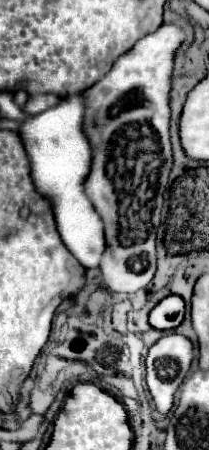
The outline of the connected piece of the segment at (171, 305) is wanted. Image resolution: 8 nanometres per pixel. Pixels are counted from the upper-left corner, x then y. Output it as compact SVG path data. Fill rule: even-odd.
M169 295L153 307L153 311L149 313L149 325L161 331L171 331L181 325L183 313L185 313L183 299L177 295Z

